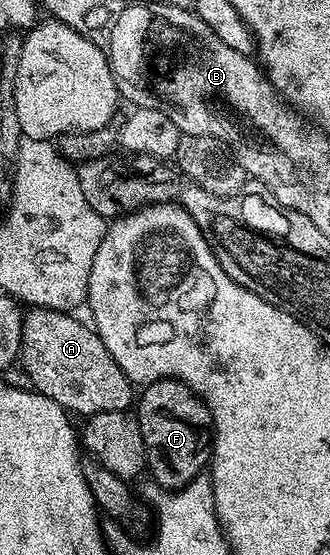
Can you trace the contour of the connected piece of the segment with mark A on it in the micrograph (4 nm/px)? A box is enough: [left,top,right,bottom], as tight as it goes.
[21,307,133,414]

